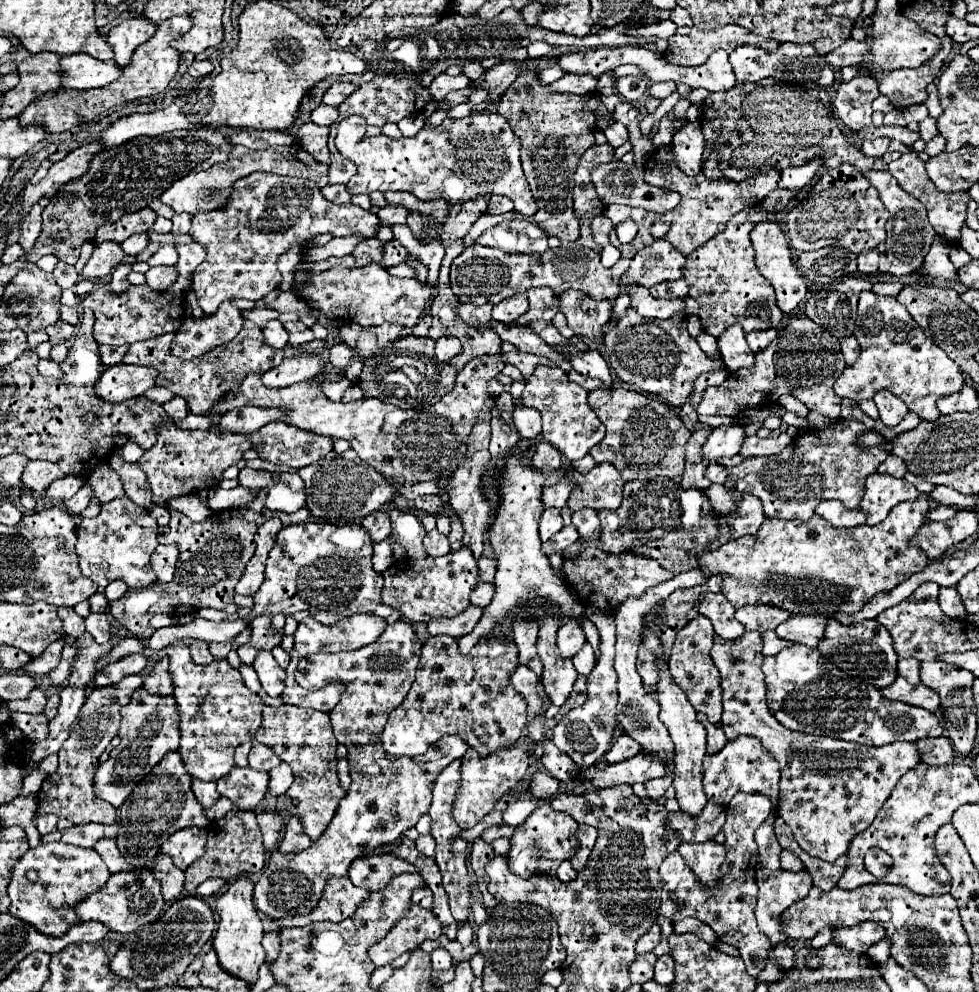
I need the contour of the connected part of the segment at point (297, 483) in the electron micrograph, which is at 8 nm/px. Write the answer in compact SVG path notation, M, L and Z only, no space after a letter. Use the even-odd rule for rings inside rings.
M244 467L238 475L238 481L242 487L250 489L254 495L266 493L266 507L270 511L284 511L284 513L296 513L302 507L306 507L306 495L304 495L304 483L298 473L268 473L268 471L254 471L250 467Z

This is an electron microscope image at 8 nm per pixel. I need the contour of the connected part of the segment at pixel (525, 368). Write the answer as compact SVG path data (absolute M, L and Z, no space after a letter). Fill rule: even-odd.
M512 349L510 353L502 353L500 359L506 363L506 365L514 365L520 369L520 373L524 375L524 379L528 379L528 375L532 375L532 371L536 369L536 365L544 365L550 367L562 367L566 373L572 369L569 361L561 361L559 363L551 362L545 357L536 357L536 355L528 355L528 353L522 353L518 349Z

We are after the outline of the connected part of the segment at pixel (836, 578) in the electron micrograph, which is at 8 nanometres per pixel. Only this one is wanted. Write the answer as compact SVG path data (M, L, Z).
M922 493L916 501L904 501L892 507L884 523L878 523L874 527L860 525L850 529L836 529L820 519L820 515L814 515L808 521L800 523L766 519L756 535L732 539L716 551L700 555L700 569L706 575L726 573L722 593L734 607L764 603L782 607L792 615L834 615L838 611L852 615L856 611L862 611L862 607L872 597L892 591L898 583L908 579L908 575L922 571L928 565L928 557L918 547L908 547L908 537L912 537L926 521L928 509L928 495Z

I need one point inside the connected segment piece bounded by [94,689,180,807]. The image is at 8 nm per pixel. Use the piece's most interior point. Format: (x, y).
(149, 729)

